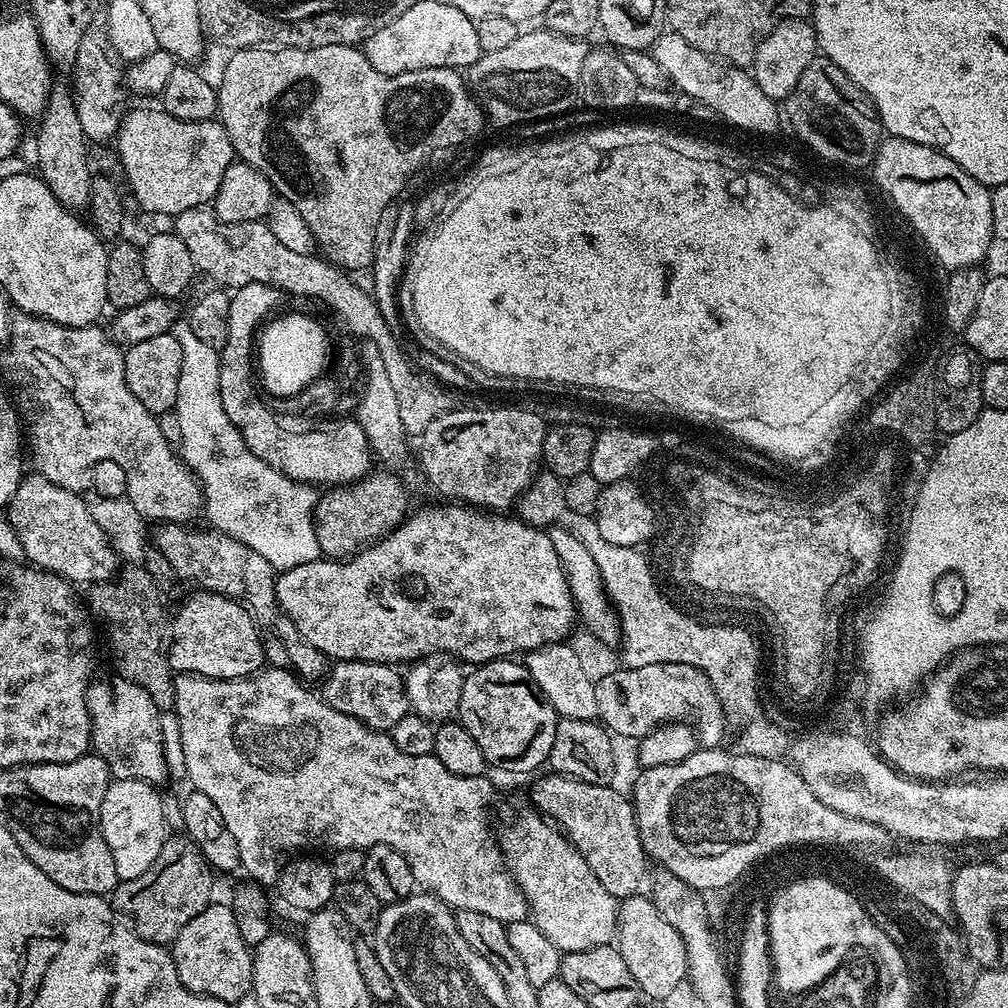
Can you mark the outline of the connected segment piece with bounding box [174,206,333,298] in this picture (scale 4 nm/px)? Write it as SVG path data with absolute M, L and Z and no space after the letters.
M207 207L191 208L181 212L174 220L174 231L176 235L186 242L186 250L190 254L192 264L200 267L206 275L212 279L211 283L216 286L223 286L228 290L235 290L247 284L265 284L271 288L280 289L281 293L302 298L305 292L316 292L316 276L332 276L333 265L327 259L319 258L316 254L298 254L284 246L272 233L267 223L248 220L245 224L234 224L231 226L218 226L218 221Z

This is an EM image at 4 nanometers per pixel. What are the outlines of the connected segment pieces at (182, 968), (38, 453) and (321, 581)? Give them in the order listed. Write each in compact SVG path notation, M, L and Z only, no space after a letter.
M213 902L202 914L190 918L190 922L182 926L182 934L172 941L170 951L178 978L186 990L218 998L229 1006L235 1006L243 996L251 993L253 949L238 931L238 922L227 903Z
M17 313L11 317L10 323L14 325L14 340L16 346L22 350L46 350L48 354L62 354L62 360L70 360L72 366L96 366L98 370L94 370L98 376L90 372L86 372L86 368L72 368L74 376L78 378L78 402L82 406L82 416L86 420L88 426L80 426L78 430L66 430L66 428L52 428L50 424L50 416L46 418L44 414L44 422L42 418L38 418L38 422L34 424L32 418L20 418L21 425L24 425L26 435L26 444L32 447L32 460L36 463L35 471L39 475L45 476L50 482L54 482L58 486L62 486L62 490L74 492L77 494L87 493L92 487L92 467L98 462L109 460L110 462L118 462L118 466L122 466L122 470L126 470L126 490L127 498L133 504L134 510L143 516L145 521L151 522L186 522L190 517L201 515L204 508L204 491L200 488L200 481L196 475L192 473L191 468L184 463L183 459L174 451L173 445L168 444L166 438L162 436L159 429L160 421L150 410L146 410L146 406L142 406L142 402L138 402L138 398L134 398L134 394L130 390L130 386L126 382L126 366L124 365L124 352L121 345L112 339L107 331L104 332L100 326L87 324L81 328L71 328L70 326L62 326L53 320L46 320L43 316L33 316L31 313Z
M440 502L434 508L420 508L401 520L394 531L389 532L379 542L370 544L366 548L347 558L321 558L311 560L302 566L287 569L276 578L276 597L280 609L298 626L302 638L310 646L322 650L322 654L333 661L365 660L375 664L391 664L393 666L407 665L425 658L436 658L443 654L448 658L455 658L468 666L479 666L501 658L512 658L519 652L525 654L536 648L546 647L548 644L559 644L567 641L572 632L572 623L577 623L576 605L572 602L572 595L564 577L562 566L558 562L558 554L554 554L554 545L550 543L547 531L535 528L532 524L524 523L523 519L516 520L512 514L497 514L492 510L485 510L479 506L463 502Z

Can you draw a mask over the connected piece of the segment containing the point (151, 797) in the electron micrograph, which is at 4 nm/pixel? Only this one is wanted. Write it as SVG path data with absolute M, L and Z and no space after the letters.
M124 779L111 781L107 792L103 796L100 807L100 829L107 846L110 847L111 856L114 858L114 868L118 872L120 880L133 880L139 874L154 864L161 853L161 848L168 837L168 819L164 813L164 798L158 794L159 789L155 785L144 783L138 779Z

